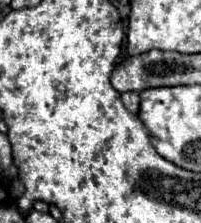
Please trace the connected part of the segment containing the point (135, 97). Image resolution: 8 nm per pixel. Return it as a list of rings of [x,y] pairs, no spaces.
[[[127,91],[127,93],[121,95],[121,101],[123,101],[123,105],[125,105],[131,113],[137,113],[137,111],[139,111],[139,93]]]

